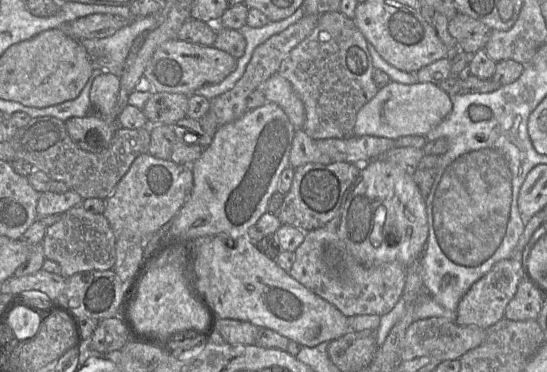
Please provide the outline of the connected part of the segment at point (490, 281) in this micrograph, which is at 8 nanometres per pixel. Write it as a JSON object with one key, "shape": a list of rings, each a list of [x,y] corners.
{"shape":[[[519,258],[497,262],[491,270],[477,280],[461,298],[456,311],[456,323],[460,326],[478,326],[487,329],[504,318],[506,306],[514,297],[518,284],[527,277]]]}

